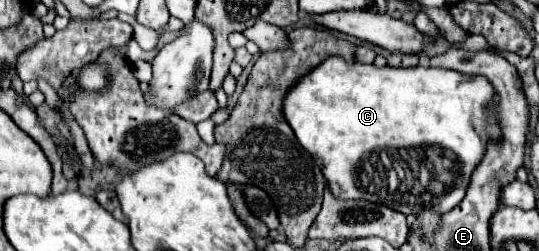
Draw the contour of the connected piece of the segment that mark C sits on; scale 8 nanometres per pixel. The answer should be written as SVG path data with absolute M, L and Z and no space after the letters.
M333 56L289 90L283 114L299 144L315 158L317 166L321 160L325 180L329 180L337 198L385 202L385 206L405 214L419 214L425 208L445 214L463 200L471 174L483 160L489 142L501 140L497 120L487 112L489 100L493 100L493 86L483 76L461 76L459 72L431 66L377 68Z

